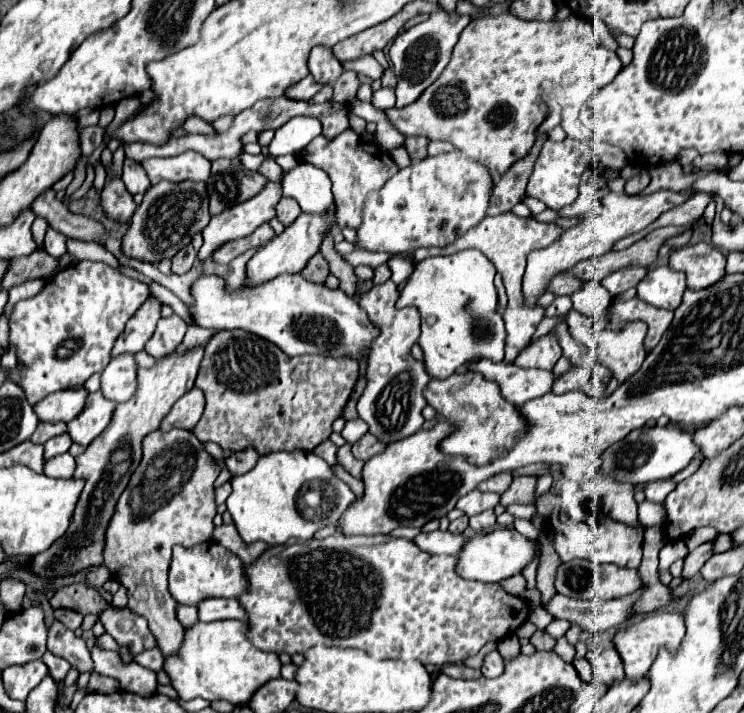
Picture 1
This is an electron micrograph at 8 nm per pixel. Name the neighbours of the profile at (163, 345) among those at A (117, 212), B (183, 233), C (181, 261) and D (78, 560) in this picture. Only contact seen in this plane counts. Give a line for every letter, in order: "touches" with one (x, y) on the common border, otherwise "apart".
A: apart
B: apart
C: apart
D: touches (165, 355)

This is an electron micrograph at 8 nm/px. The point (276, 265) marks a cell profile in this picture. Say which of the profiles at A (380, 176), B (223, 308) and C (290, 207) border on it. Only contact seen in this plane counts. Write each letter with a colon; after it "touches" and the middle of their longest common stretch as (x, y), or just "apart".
A: touches (333, 217)
B: touches (273, 278)
C: touches (294, 219)

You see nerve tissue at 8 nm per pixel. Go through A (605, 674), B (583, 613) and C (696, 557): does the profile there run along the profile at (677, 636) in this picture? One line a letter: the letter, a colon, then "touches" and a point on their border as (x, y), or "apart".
A: touches (620, 660)
B: touches (627, 623)
C: apart

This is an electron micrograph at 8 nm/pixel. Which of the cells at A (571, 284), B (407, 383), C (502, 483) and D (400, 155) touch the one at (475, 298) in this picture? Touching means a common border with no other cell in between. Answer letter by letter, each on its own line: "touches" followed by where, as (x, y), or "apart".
A: apart
B: touches (416, 310)
C: apart
D: apart

